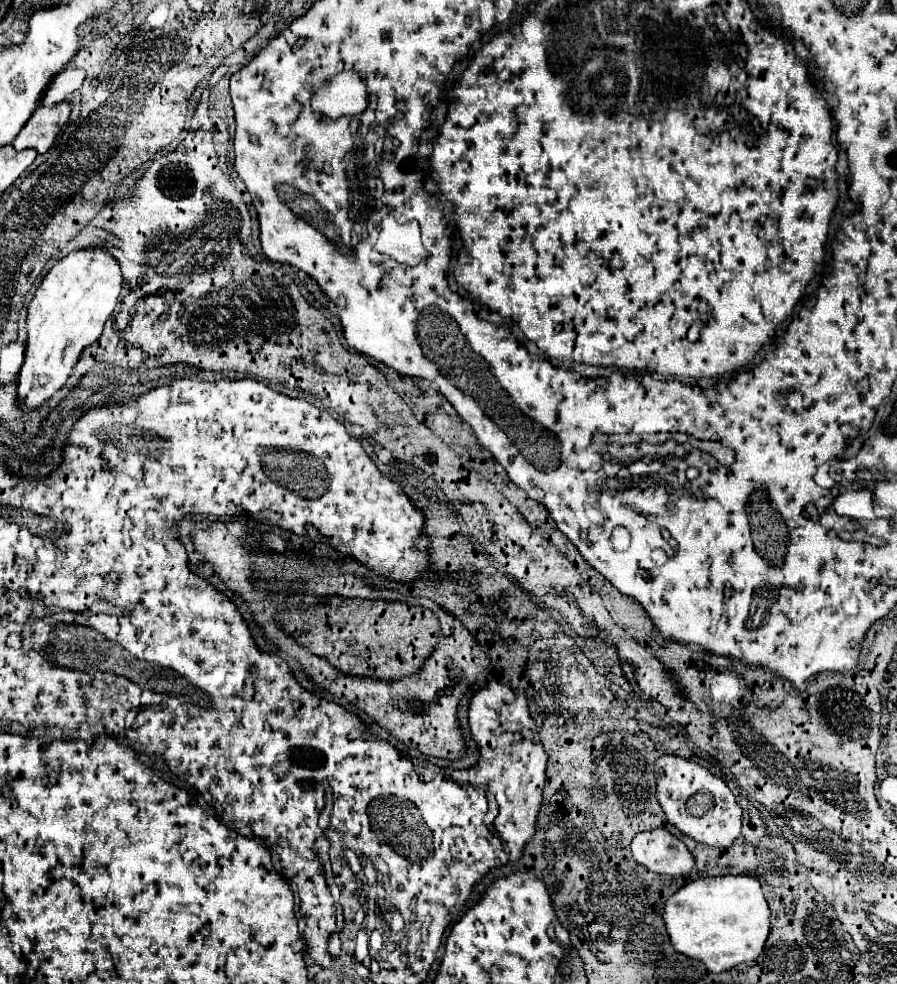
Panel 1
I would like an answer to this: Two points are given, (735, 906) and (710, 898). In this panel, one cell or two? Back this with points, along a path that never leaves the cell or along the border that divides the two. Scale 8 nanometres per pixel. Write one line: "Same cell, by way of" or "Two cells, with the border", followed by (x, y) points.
Same cell, by way of (722, 906)

